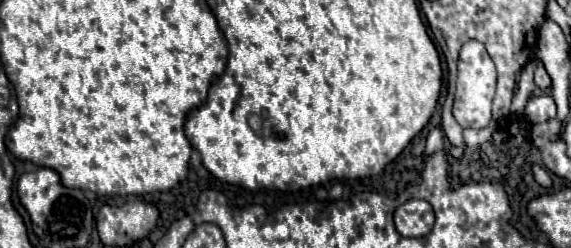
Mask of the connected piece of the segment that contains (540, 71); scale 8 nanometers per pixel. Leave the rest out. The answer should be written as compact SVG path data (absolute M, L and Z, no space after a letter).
M535 58L535 62L537 62L535 84L537 84L541 90L549 90L549 86L551 86L551 78L549 78L549 74L547 74L547 70L545 70L545 66L543 66L543 62L541 62L539 58Z

